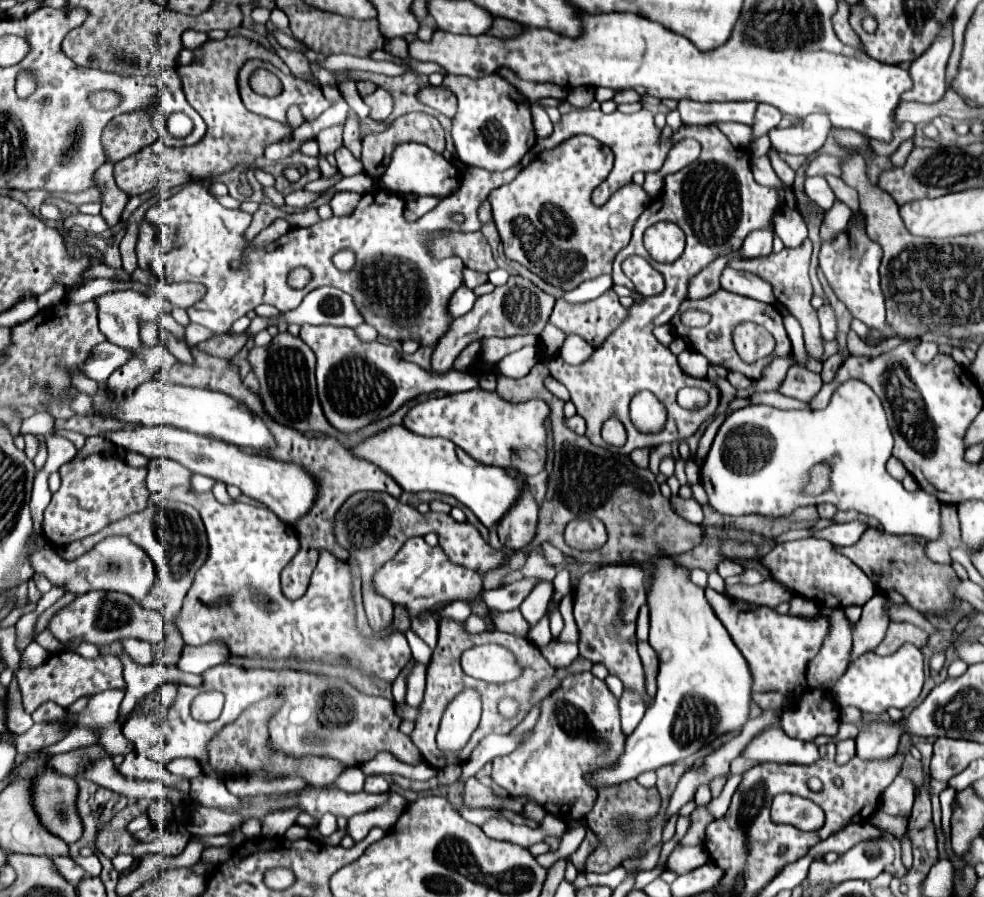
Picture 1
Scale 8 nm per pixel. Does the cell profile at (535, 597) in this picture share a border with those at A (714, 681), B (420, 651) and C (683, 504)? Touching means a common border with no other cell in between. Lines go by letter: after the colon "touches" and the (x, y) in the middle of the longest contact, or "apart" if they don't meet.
A: apart
B: apart
C: apart

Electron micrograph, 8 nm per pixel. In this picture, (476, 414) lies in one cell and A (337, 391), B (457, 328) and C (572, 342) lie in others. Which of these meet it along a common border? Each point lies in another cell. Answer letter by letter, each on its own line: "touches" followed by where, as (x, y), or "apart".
A: touches (461, 391)
B: apart
C: apart

